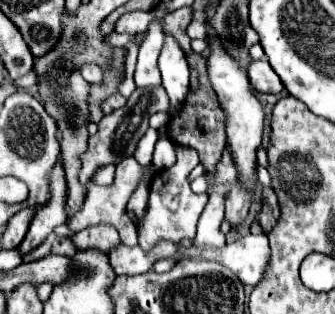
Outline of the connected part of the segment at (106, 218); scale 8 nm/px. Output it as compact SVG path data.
M134 157L122 159L122 163L116 165L116 179L114 179L112 185L108 185L108 187L98 187L98 185L88 187L88 197L86 197L86 201L84 201L82 211L76 213L76 215L70 219L70 223L68 223L70 231L82 231L82 229L86 229L88 225L98 225L98 223L110 223L110 225L114 225L114 227L118 229L122 243L126 243L126 245L136 245L136 243L138 243L136 225L132 223L132 219L130 219L128 213L126 213L126 203L128 203L130 195L134 193L134 189L138 187L138 183L140 183L140 179L142 179L144 175L146 175L146 169L144 169L140 163L136 163Z

